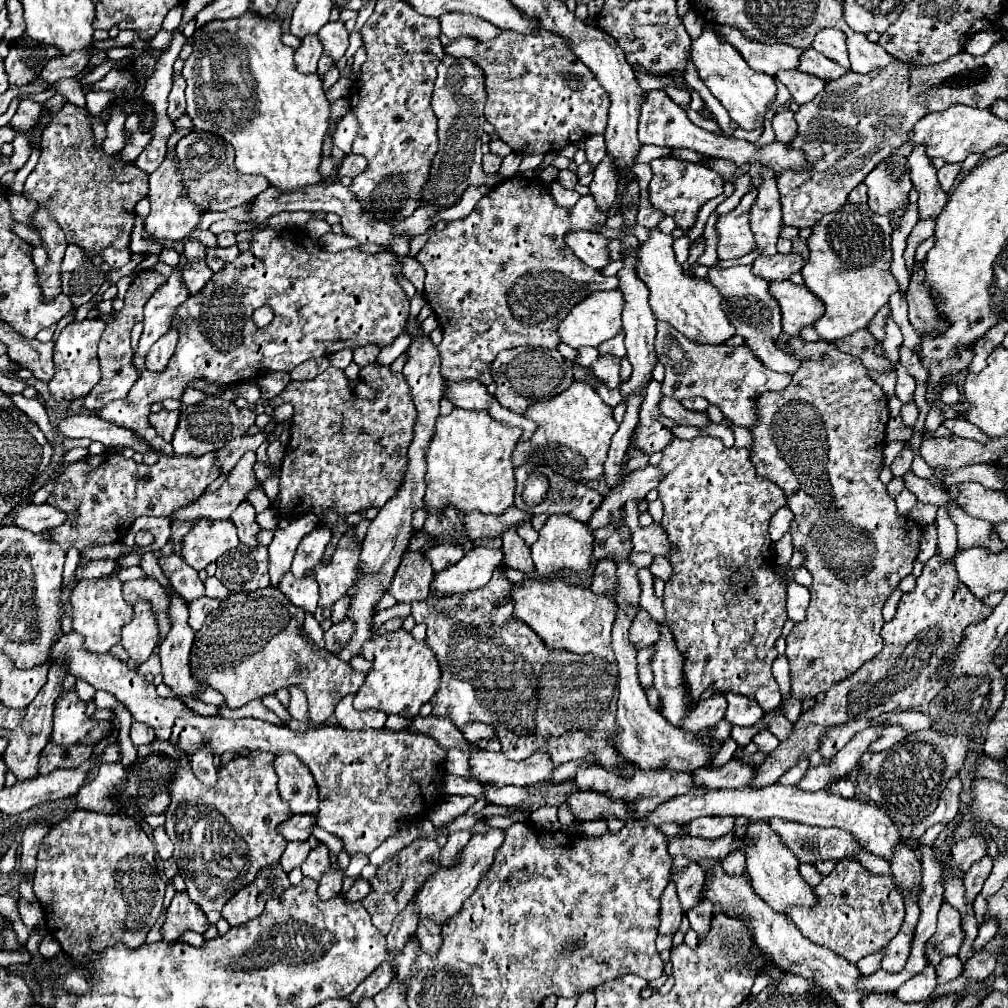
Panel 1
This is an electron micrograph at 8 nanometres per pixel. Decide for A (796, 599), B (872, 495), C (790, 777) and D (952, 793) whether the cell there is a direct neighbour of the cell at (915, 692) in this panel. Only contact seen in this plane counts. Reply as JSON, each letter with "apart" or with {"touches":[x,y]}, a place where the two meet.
{"A":"apart","B":{"touches":[864,662]},"C":{"touches":[792,766]},"D":"apart"}

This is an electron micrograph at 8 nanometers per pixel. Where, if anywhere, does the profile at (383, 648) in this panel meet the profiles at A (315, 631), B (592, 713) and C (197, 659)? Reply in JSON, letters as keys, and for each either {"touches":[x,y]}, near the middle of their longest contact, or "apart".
{"A":"apart","B":{"touches":[438,667]},"C":{"touches":[361,685]}}

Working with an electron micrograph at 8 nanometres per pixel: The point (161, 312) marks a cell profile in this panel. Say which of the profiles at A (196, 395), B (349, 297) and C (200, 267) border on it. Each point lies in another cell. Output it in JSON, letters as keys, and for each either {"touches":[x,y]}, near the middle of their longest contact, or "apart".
{"A":"apart","B":{"touches":[178,307]},"C":{"touches":[184,281]}}

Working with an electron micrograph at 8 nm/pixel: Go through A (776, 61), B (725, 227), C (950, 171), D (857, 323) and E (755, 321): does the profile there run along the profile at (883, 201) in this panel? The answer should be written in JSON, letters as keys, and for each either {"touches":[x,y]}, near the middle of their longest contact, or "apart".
{"A":"apart","B":"apart","C":"apart","D":{"touches":[875,211]},"E":"apart"}

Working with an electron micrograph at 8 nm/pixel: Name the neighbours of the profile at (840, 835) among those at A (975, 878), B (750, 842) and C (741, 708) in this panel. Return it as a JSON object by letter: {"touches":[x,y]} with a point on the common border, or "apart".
{"A":"apart","B":{"touches":[782,842]},"C":"apart"}

